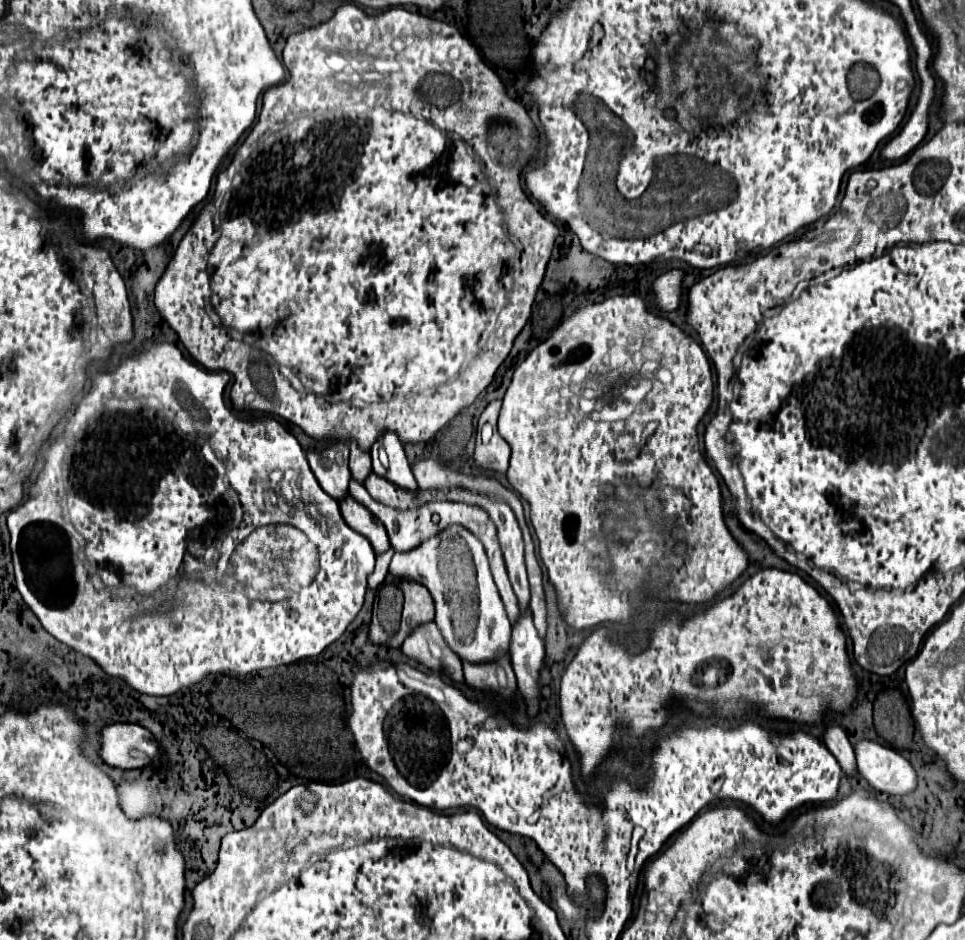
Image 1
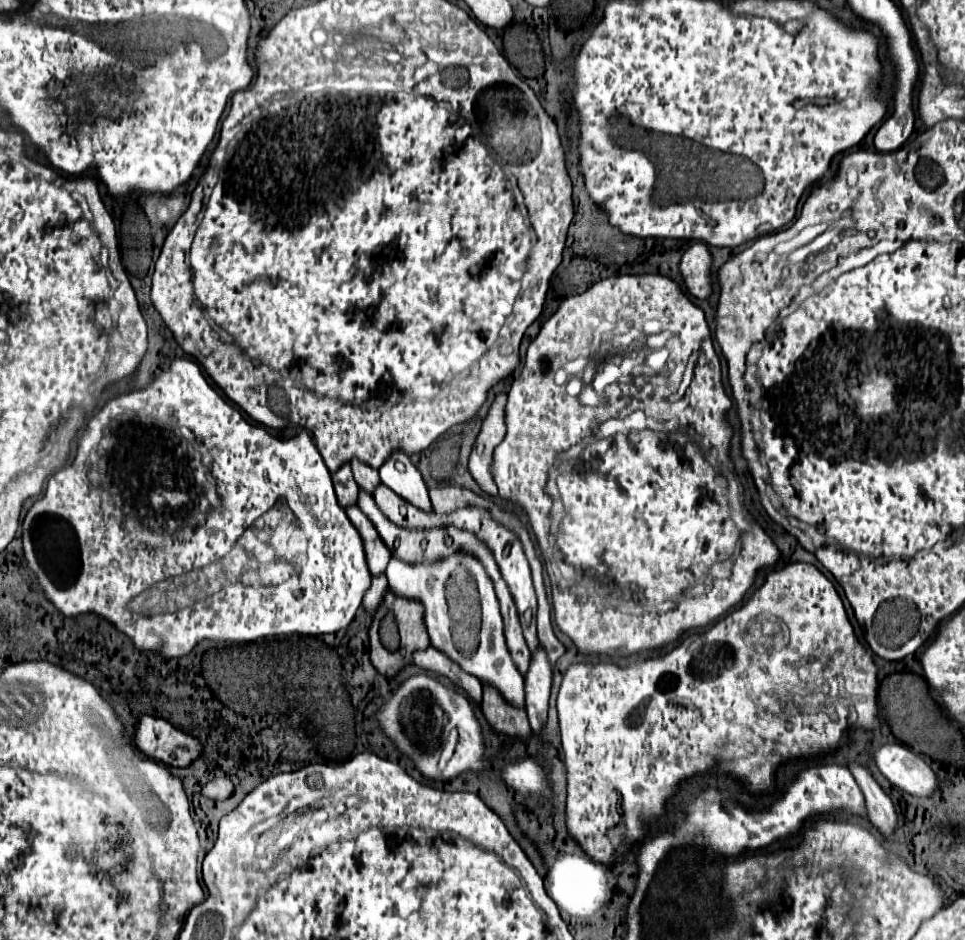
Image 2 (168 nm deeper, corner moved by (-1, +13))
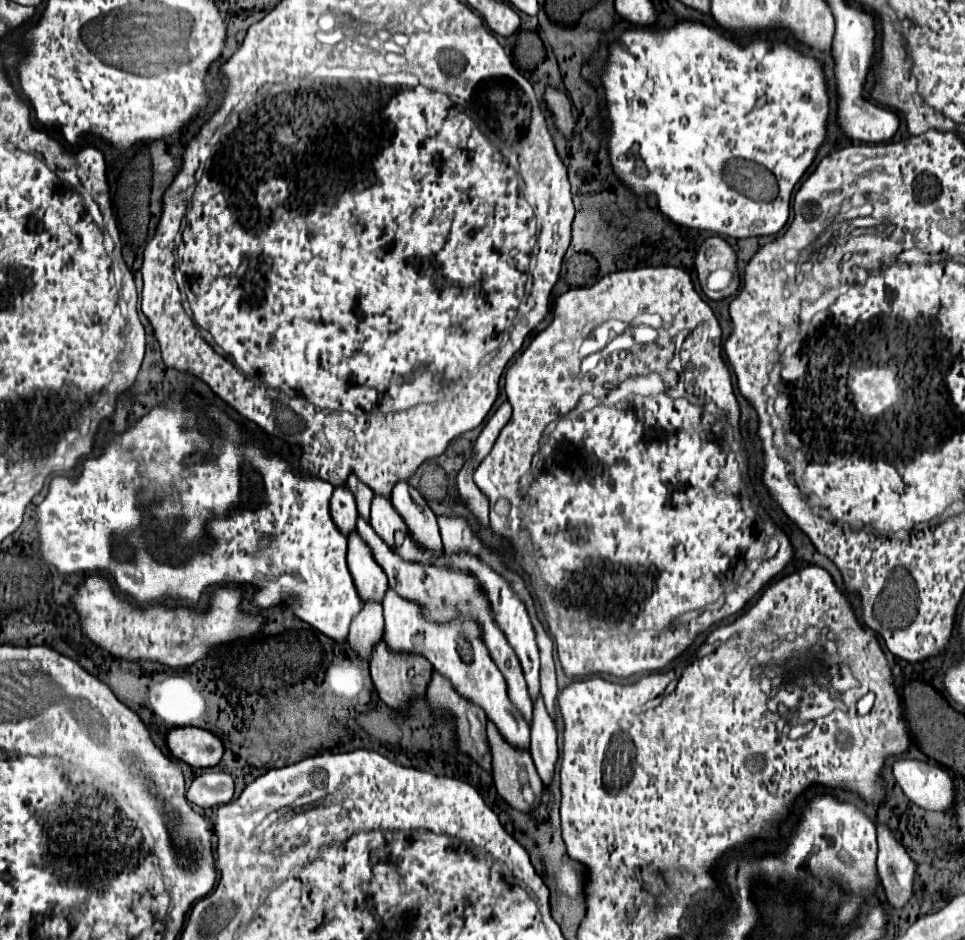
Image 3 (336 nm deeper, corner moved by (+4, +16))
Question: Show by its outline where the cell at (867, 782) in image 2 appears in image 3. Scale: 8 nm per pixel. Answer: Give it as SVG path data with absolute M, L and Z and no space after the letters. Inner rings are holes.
M876 824L878 830L878 876L886 890L888 902L894 908L902 908L912 896L914 862L904 846L894 838L892 830L884 824Z

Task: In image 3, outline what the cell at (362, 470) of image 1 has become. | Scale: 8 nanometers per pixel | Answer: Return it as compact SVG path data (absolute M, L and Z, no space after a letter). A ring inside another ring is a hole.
M354 474L348 476L348 486L350 486L350 490L352 490L354 496L356 496L358 514L368 520L368 516L370 516L370 502L372 502L374 492L370 492L370 488L366 488L366 484L362 484Z

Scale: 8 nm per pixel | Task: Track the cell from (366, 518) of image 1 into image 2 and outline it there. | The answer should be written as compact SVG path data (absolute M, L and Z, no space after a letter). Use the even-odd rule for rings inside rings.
M347 507L347 517L351 519L353 527L359 531L363 539L363 549L365 549L365 559L367 559L367 569L371 571L371 577L383 575L387 569L387 563L391 559L391 553L387 547L383 547L383 541L379 539L375 527L367 521L367 517L359 511L359 507Z

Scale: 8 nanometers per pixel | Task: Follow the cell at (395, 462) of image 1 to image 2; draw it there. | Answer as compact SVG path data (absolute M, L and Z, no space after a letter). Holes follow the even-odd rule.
M401 453L391 455L391 459L383 463L379 473L381 473L381 483L387 485L391 491L395 491L399 497L403 497L407 503L415 505L425 513L433 511L421 473L407 455Z

